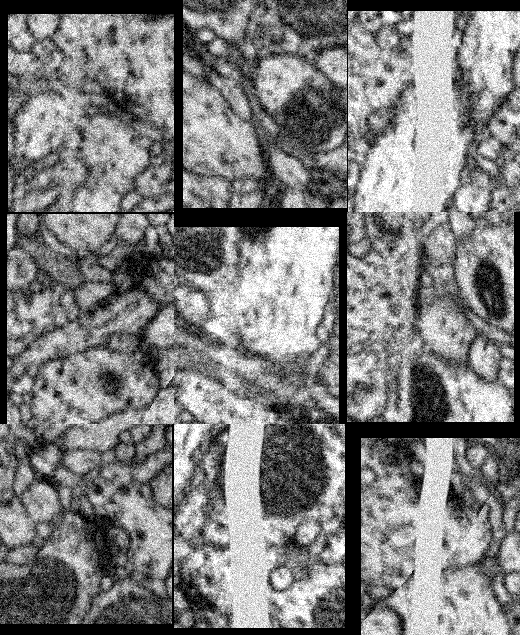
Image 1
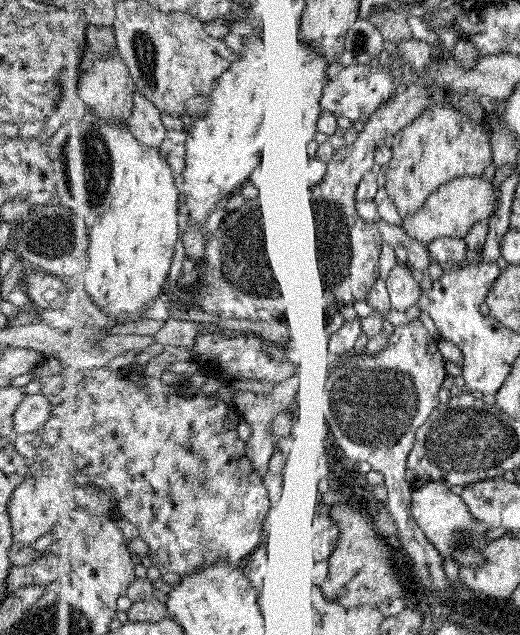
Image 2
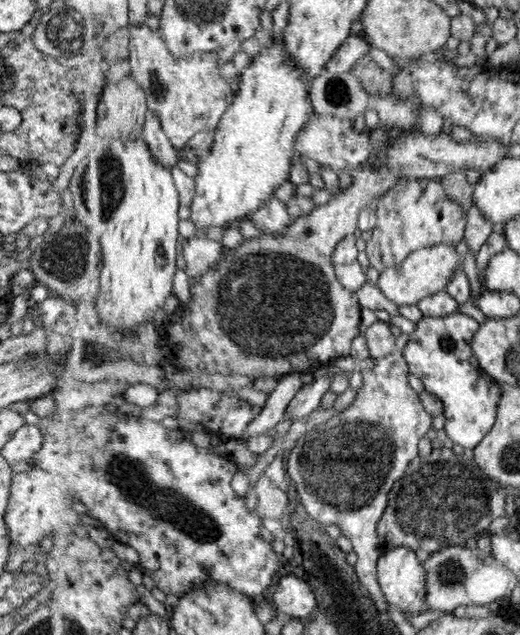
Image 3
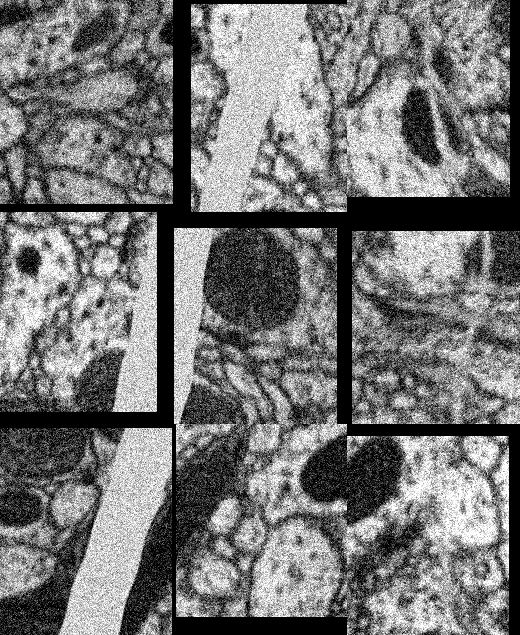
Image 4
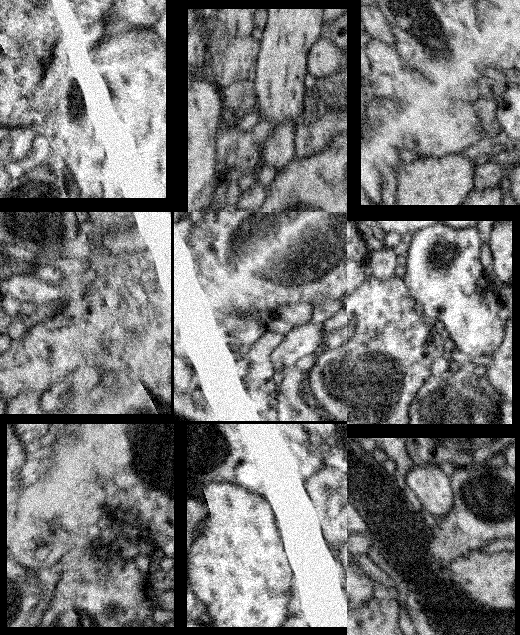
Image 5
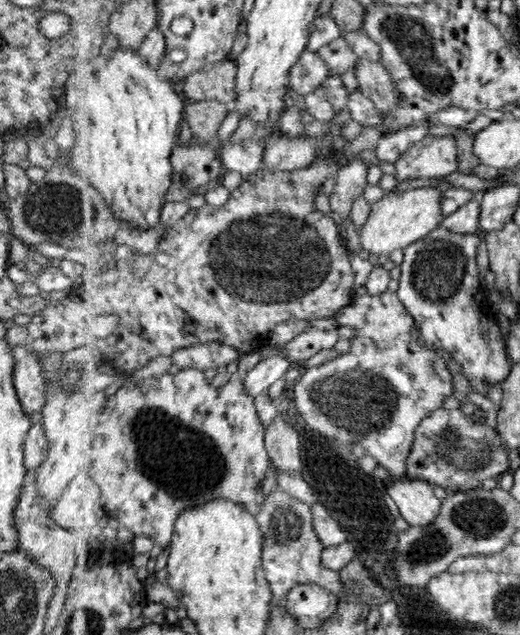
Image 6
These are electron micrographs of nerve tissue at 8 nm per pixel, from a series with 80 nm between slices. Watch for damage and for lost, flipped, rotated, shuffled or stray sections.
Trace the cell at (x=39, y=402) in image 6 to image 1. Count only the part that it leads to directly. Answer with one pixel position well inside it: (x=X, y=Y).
(x=13, y=31)

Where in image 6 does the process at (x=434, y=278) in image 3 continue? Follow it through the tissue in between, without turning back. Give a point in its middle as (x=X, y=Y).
(x=398, y=220)

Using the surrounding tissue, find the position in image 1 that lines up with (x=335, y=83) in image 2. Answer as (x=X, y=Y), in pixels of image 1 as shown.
(x=496, y=103)

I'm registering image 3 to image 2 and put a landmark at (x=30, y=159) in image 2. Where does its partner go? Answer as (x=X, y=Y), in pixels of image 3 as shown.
(x=54, y=191)

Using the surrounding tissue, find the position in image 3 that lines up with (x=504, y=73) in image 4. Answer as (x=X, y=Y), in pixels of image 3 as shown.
(x=15, y=135)

